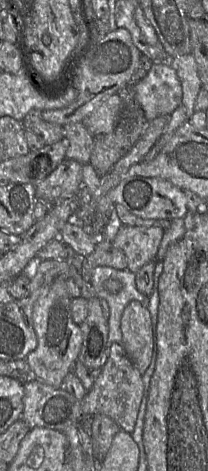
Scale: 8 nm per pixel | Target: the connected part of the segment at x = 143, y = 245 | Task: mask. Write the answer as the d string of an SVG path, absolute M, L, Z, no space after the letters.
M123 224L112 244L127 258L127 269L134 274L146 263L157 260L157 251L163 238L160 226L129 226Z

